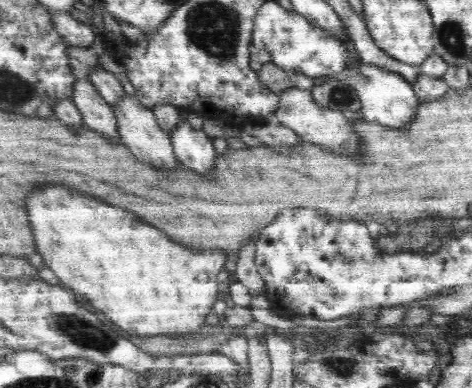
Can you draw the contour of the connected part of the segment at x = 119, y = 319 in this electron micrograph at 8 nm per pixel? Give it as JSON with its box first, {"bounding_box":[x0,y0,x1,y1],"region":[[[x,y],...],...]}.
{"bounding_box":[27,187,227,337],"region":[[[65,187],[37,189],[27,199],[29,221],[35,227],[37,251],[45,266],[51,268],[61,285],[76,294],[84,295],[87,301],[102,311],[117,327],[135,337],[155,335],[185,335],[197,333],[201,327],[213,321],[211,307],[219,299],[217,274],[227,261],[223,251],[191,253],[179,243],[167,239],[157,227],[141,223],[133,213],[119,207],[101,203],[93,197],[71,193]]]}

